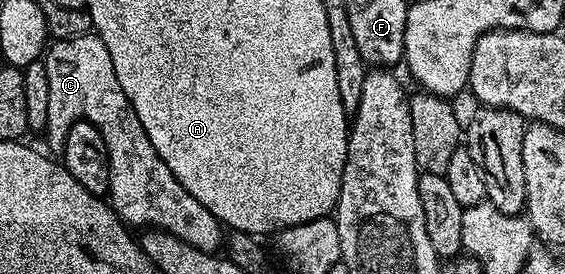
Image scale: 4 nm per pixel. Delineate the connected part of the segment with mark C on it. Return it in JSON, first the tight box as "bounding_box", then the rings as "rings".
{"bounding_box":[44,33,224,252],"rings":[[[89,33],[71,39],[54,39],[45,52],[44,62],[48,69],[48,121],[44,138],[54,149],[61,148],[73,123],[83,119],[96,125],[100,137],[104,137],[104,145],[108,145],[111,180],[126,183],[126,199],[112,203],[123,224],[137,229],[164,229],[196,249],[217,252],[224,243],[223,224],[176,181],[172,169],[164,165],[160,153],[148,141],[140,117],[136,117],[124,89],[120,89],[116,65],[112,65],[108,45],[104,45],[101,37]]]}

